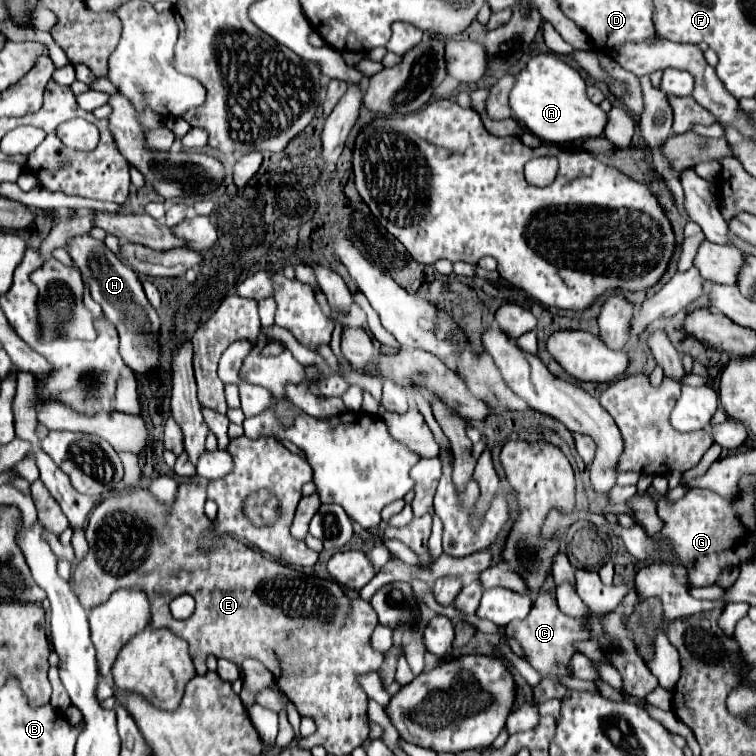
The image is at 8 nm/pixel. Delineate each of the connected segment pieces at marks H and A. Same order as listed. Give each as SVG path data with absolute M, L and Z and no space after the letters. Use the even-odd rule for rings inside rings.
M91 234L71 236L65 244L65 250L69 252L75 268L87 278L89 290L93 300L103 308L103 314L109 322L115 324L119 332L119 352L123 356L123 362L137 374L147 374L159 368L159 346L157 346L157 334L161 320L155 312L155 308L149 304L141 280L137 274L125 266L107 246L103 240L93 238Z
M537 54L529 58L527 68L515 74L515 84L509 92L509 108L517 122L543 142L551 144L601 136L607 124L607 114L587 98L581 74L555 54Z

